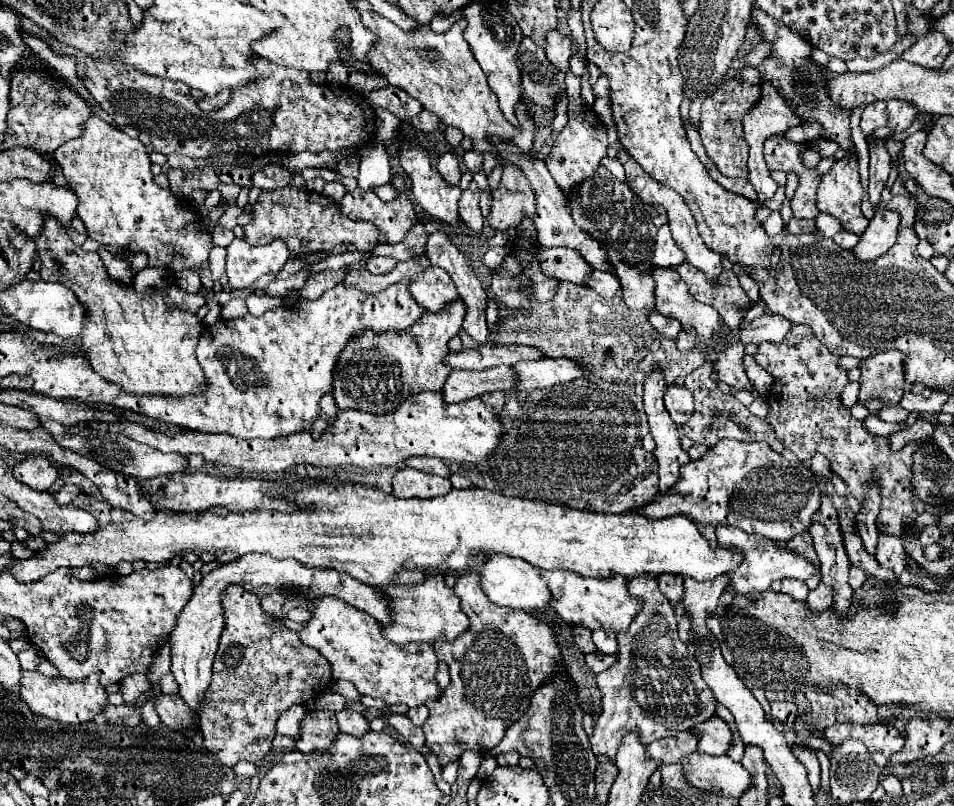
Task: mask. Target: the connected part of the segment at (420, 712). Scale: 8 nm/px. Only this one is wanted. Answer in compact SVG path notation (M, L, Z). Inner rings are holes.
M425 705L415 707L415 709L409 709L409 711L407 711L407 717L409 717L415 725L419 725L419 727L421 727L421 723L423 723L423 721L427 721L427 715L429 715L429 711L427 711L427 707L425 707Z

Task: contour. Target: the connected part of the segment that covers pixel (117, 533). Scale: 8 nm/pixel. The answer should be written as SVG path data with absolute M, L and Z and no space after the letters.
M343 485L343 487L311 487L311 489L303 489L303 491L289 491L289 495L285 495L289 501L295 503L297 511L295 513L281 513L281 511L259 511L259 509L253 509L253 511L229 511L225 507L211 507L207 511L199 511L199 513L165 513L165 511L157 511L157 515L151 519L151 521L143 521L139 517L133 517L131 521L125 521L125 523L107 523L107 525L101 525L95 533L65 533L59 541L55 543L49 543L45 549L37 551L31 559L27 561L15 561L11 563L7 569L11 571L11 575L19 581L19 583L31 583L31 581L37 581L41 577L45 577L49 571L57 569L57 567L87 567L87 565L93 565L93 563L101 563L101 565L109 565L109 567L117 567L121 561L145 561L145 563L167 563L171 561L175 555L181 555L181 553L189 553L189 551L195 551L195 553L213 553L213 551L235 551L239 555L247 555L247 553L269 553L271 557L275 559L295 559L299 561L301 565L309 567L309 569L335 569L335 571L343 571L347 575L351 575L353 579L361 581L361 583L367 583L371 587L375 585L383 585L383 583L391 583L391 581L397 581L397 583L415 583L415 581L423 581L423 573L425 571L447 571L447 569L457 569L457 571L463 571L467 567L477 567L483 559L473 559L469 555L471 549L479 549L479 551L495 551L495 553L503 553L503 555L509 555L509 557L519 557L519 559L525 559L527 563L539 567L539 569L561 569L561 571L575 571L577 575L583 575L583 577L613 577L613 575L623 575L627 579L635 577L635 575L661 575L661 573L675 573L675 575L683 575L683 577L693 577L697 581L707 581L707 579L715 579L717 575L721 573L729 573L733 567L739 565L739 551L731 549L731 547L717 547L717 549L711 549L709 541L697 531L697 527L685 517L685 515L675 515L675 517L665 517L665 519L651 519L651 517L645 517L637 511L629 511L629 513L611 513L611 515L603 515L603 513L593 513L593 511L579 511L579 509L571 509L567 505L555 505L555 503L545 503L545 501L529 501L529 499L519 499L519 497L507 497L507 495L501 495L501 493L493 493L493 491L487 491L487 489L479 489L479 487L469 487L469 489L451 489L447 495L443 497L435 497L435 499L399 499L395 495L389 495L389 493L383 493L379 489L371 489L371 487L363 487L363 485Z

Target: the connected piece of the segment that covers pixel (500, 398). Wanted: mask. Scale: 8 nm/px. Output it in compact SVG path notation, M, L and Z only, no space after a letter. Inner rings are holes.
M487 393L487 395L481 395L481 399L483 399L489 407L493 407L493 411L495 411L497 417L501 415L501 409L503 409L503 405L505 405L505 393Z

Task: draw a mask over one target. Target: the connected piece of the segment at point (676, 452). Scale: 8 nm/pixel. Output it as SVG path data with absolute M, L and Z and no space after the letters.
M651 371L651 375L647 377L647 383L645 383L645 393L643 393L643 401L645 401L645 413L649 417L649 427L651 427L651 435L655 439L655 457L657 457L657 463L659 463L659 489L661 493L669 491L681 477L679 469L681 465L689 463L691 457L689 453L681 447L681 435L679 435L679 427L671 421L671 417L667 415L667 409L663 405L663 391L665 391L665 383L663 383L663 375L659 375L659 371Z

